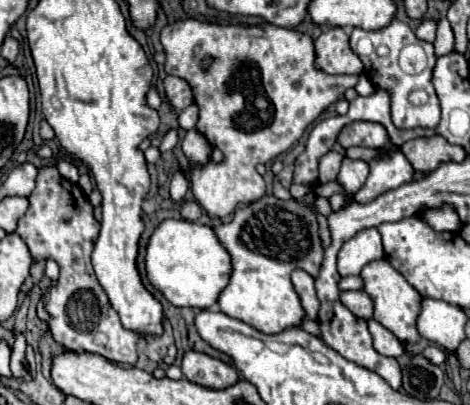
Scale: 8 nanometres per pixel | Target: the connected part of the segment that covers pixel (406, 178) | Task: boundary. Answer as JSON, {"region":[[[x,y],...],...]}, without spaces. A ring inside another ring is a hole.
{"region":[[[394,149],[390,151],[388,159],[372,159],[370,161],[370,175],[366,183],[354,193],[352,201],[356,203],[370,203],[378,195],[398,189],[404,183],[414,181],[414,169],[408,163],[408,159],[402,155],[402,151]]]}

